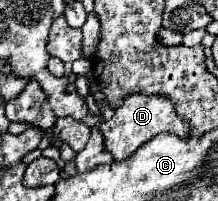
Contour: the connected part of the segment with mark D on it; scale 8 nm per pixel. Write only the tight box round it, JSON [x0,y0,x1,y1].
[101,94,189,160]

